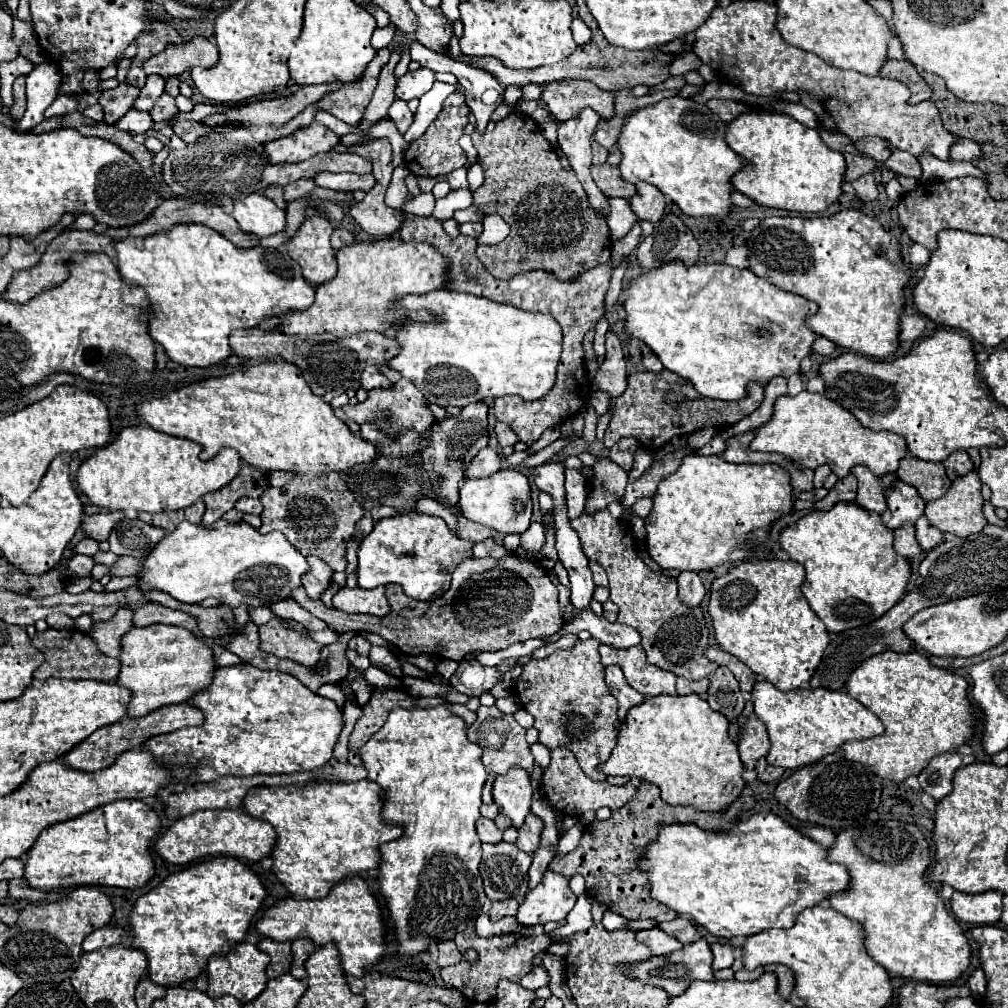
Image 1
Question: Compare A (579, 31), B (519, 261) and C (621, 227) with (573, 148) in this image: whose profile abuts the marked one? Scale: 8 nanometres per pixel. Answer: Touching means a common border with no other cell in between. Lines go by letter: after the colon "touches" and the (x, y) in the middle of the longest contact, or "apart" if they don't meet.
A: apart
B: touches (586, 195)
C: touches (607, 206)

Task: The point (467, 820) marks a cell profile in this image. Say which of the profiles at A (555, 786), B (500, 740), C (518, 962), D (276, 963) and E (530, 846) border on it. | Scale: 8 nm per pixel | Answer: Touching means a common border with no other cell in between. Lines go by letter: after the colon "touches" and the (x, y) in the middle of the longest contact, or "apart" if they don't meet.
A: apart
B: touches (480, 748)
C: touches (464, 929)
D: apart
E: apart

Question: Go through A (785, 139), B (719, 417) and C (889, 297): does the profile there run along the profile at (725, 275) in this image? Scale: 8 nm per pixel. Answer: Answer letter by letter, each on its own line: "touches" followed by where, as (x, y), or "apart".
A: apart
B: touches (711, 396)
C: touches (790, 292)

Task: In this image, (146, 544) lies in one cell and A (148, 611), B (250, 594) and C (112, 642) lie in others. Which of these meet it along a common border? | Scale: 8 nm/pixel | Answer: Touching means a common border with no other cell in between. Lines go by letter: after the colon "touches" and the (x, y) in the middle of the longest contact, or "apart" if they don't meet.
A: apart
B: touches (155, 546)
C: apart

